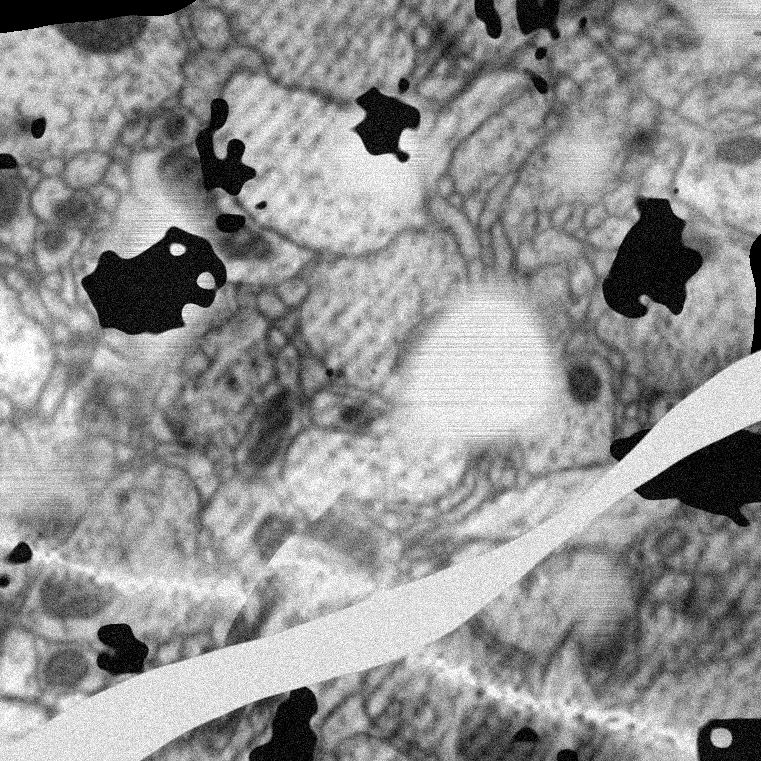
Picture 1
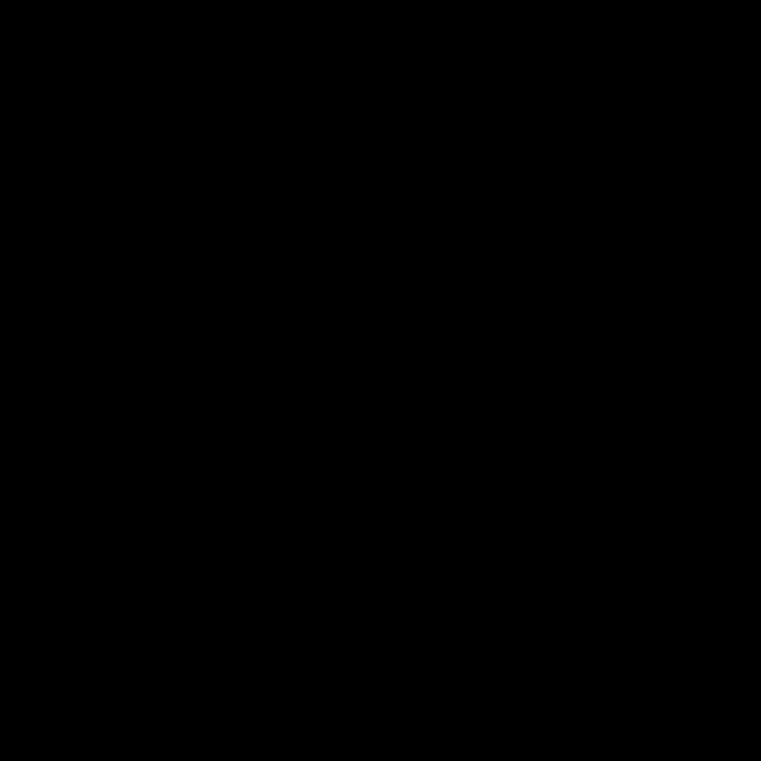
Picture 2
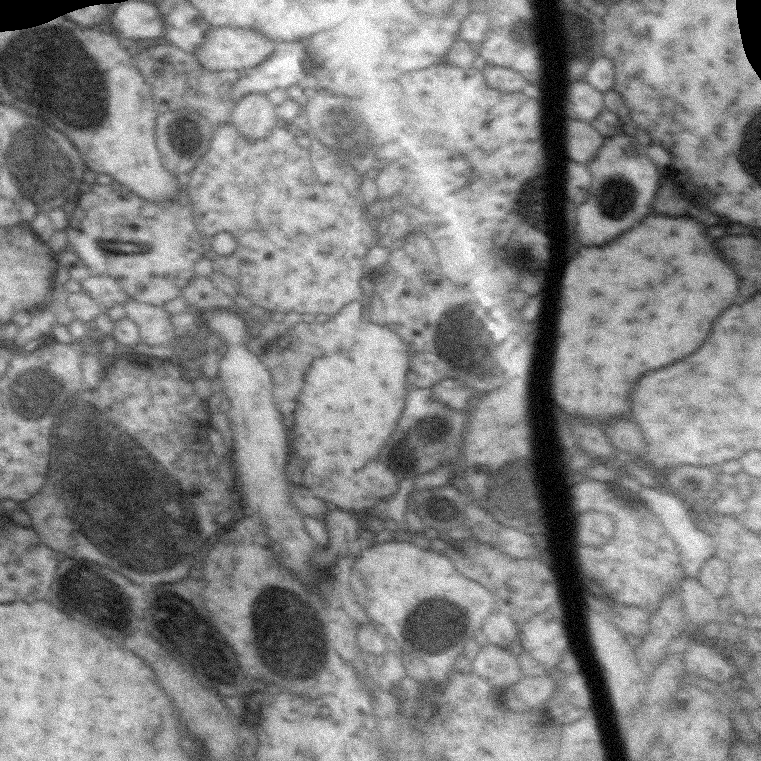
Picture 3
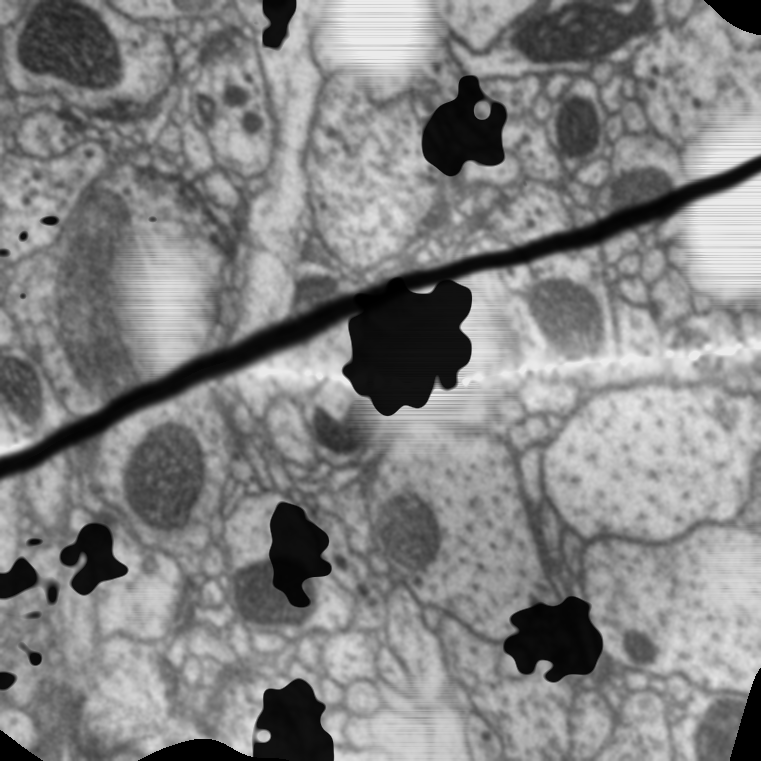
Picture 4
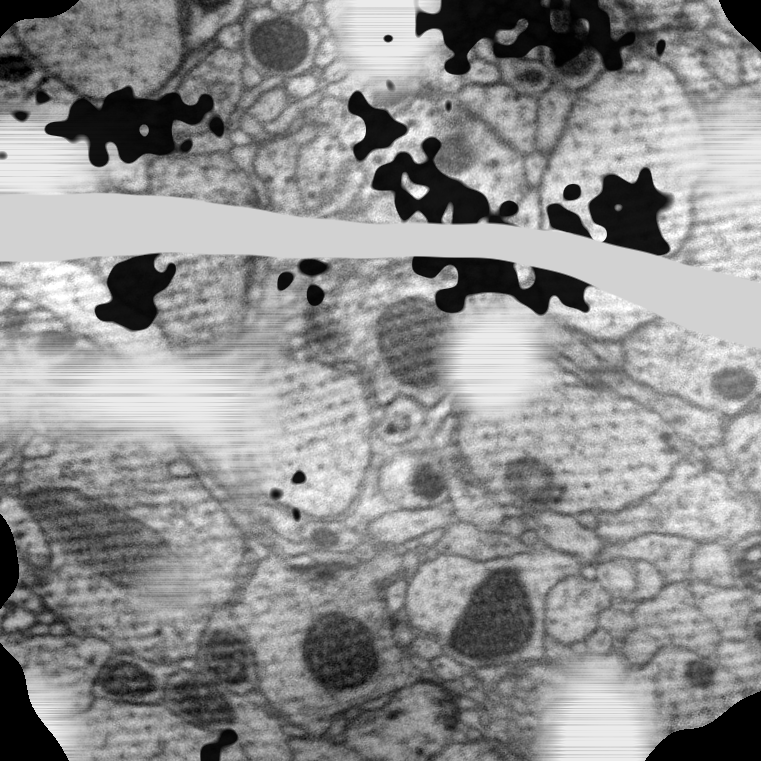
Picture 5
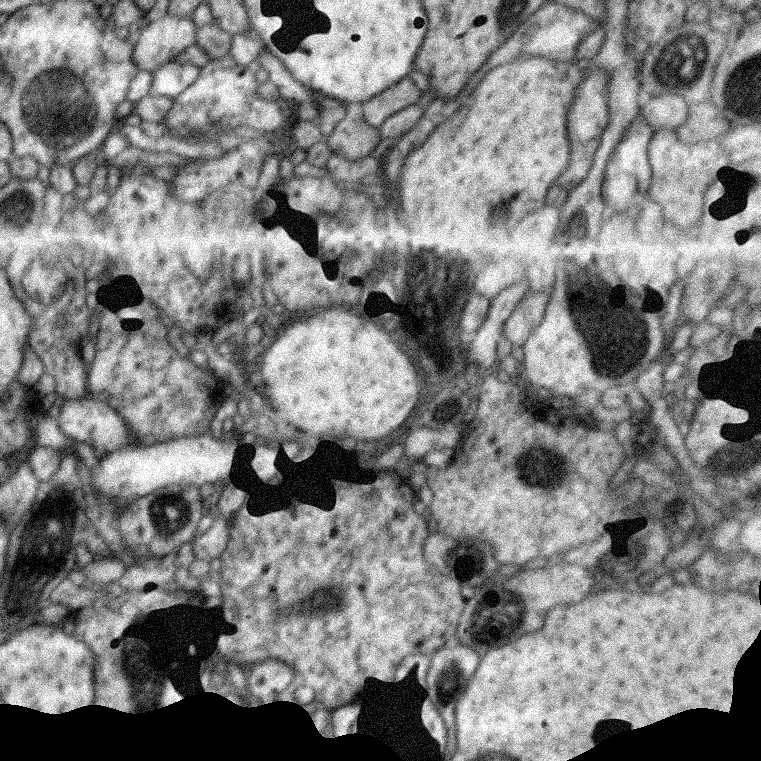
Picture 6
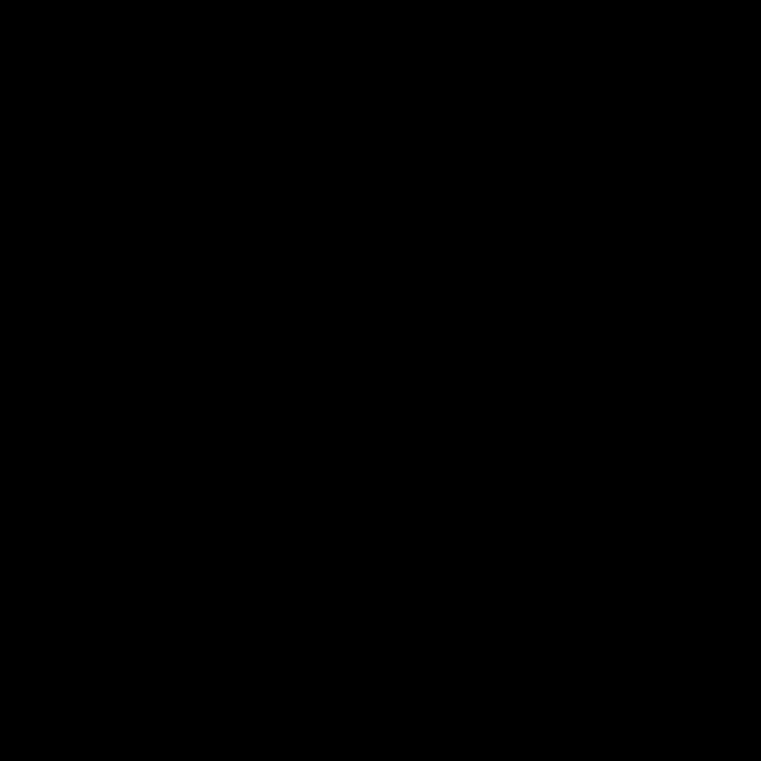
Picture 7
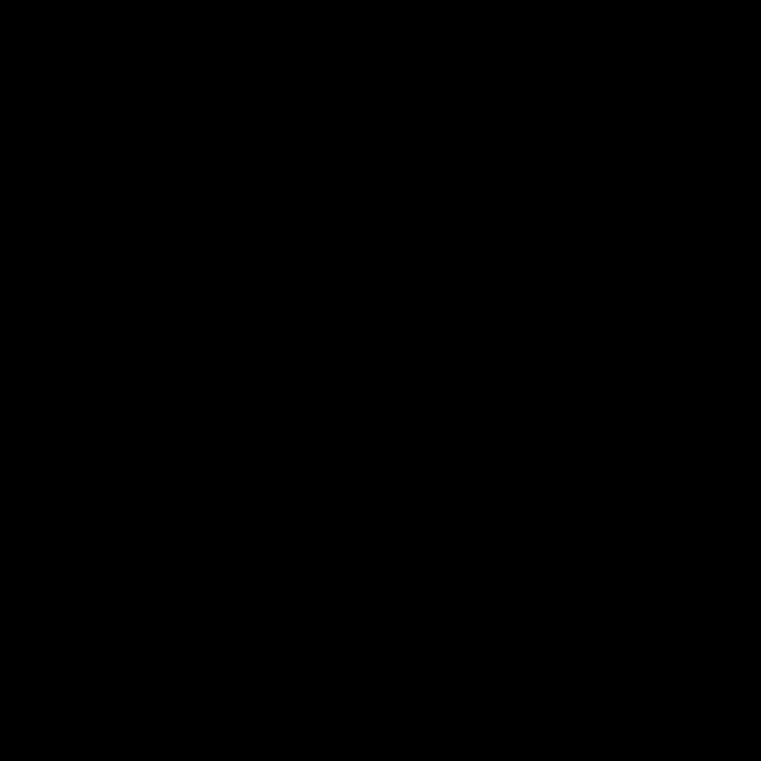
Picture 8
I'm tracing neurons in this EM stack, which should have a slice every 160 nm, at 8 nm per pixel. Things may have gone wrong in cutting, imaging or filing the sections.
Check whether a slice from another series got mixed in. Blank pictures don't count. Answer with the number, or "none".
none

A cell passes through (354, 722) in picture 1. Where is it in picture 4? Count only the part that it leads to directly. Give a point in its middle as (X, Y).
(219, 189)

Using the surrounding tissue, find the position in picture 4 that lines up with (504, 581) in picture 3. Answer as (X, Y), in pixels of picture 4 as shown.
(346, 595)

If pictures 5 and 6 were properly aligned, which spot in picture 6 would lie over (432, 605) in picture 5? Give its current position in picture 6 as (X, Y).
(569, 369)

